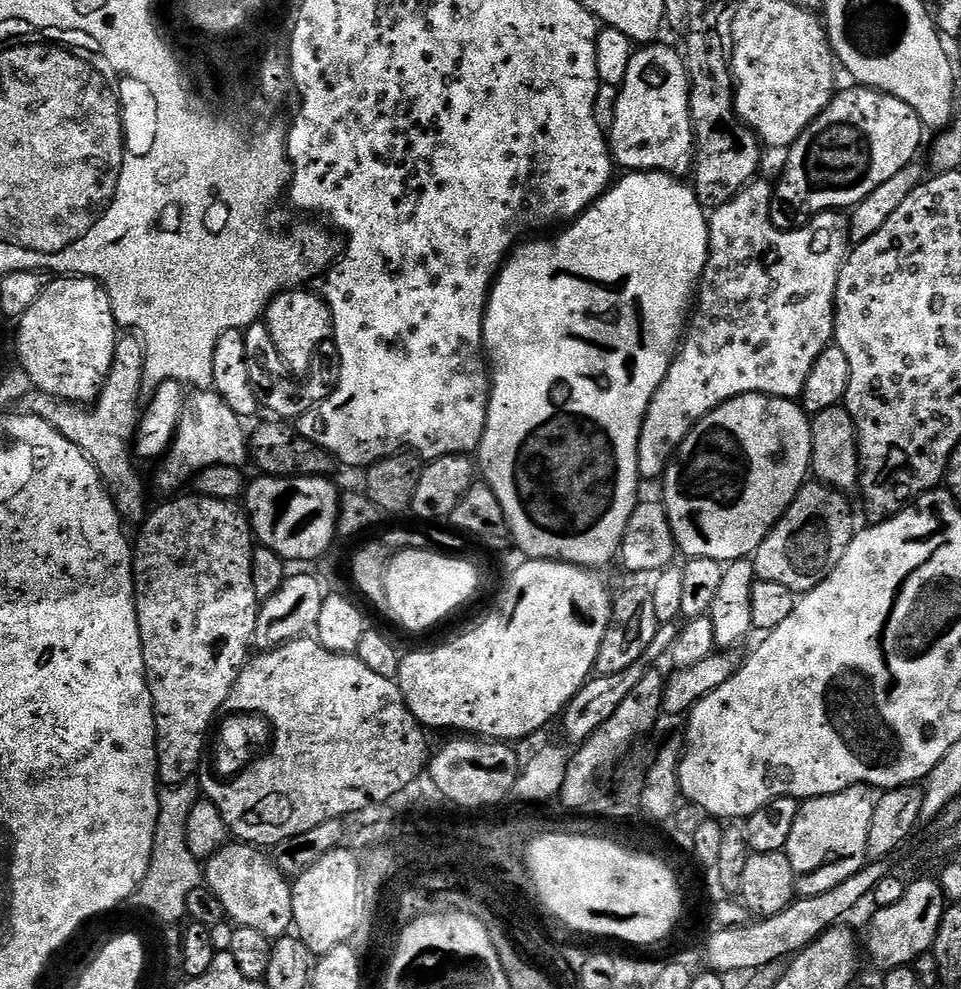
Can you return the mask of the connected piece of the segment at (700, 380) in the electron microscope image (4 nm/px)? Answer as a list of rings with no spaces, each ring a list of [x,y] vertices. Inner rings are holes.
[[[756,178],[709,217],[708,265],[700,279],[698,303],[676,359],[642,422],[638,466],[645,481],[659,481],[686,434],[702,417],[728,400],[739,396],[777,396],[799,401],[814,362],[833,343],[836,287],[850,251],[849,217],[840,210],[817,212],[808,225],[791,230],[776,228],[772,221],[773,199],[773,185]]]

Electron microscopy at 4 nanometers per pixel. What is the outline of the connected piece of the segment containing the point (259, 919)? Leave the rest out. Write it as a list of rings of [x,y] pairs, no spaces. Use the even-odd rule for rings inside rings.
[[[229,842],[208,857],[202,876],[208,891],[222,902],[225,917],[232,919],[233,925],[259,930],[273,942],[293,931],[292,884],[289,877],[276,868],[267,851],[243,842]]]

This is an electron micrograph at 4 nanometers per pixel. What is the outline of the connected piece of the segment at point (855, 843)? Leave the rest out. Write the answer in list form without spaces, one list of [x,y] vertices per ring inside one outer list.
[[[854,784],[838,794],[815,796],[801,803],[786,849],[800,896],[826,894],[826,890],[834,890],[834,886],[846,882],[846,878],[864,867],[868,860],[866,838],[870,834],[876,798],[877,793],[869,785]]]

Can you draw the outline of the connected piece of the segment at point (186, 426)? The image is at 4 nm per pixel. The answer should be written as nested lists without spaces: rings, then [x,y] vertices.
[[[192,390],[187,393],[182,418],[168,452],[159,461],[156,484],[160,488],[180,488],[210,466],[243,469],[250,460],[250,436],[244,433],[245,421],[215,390]]]

